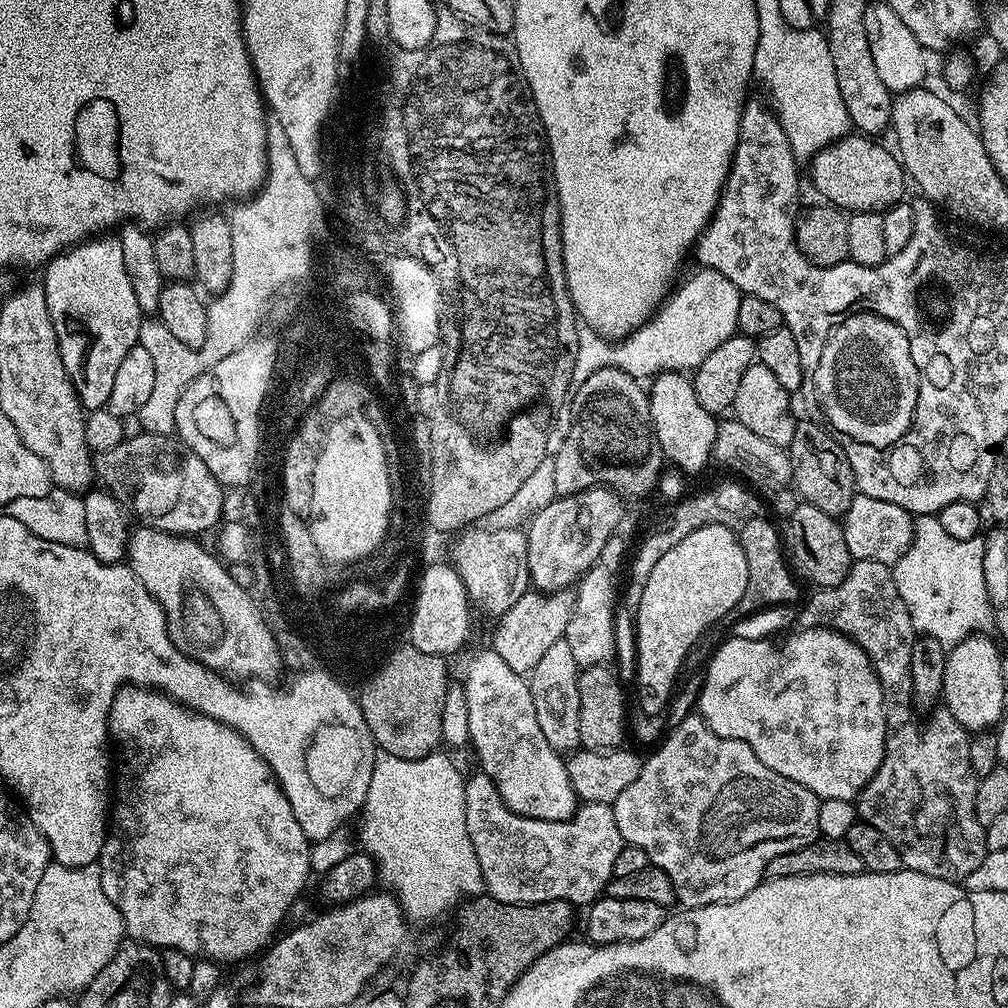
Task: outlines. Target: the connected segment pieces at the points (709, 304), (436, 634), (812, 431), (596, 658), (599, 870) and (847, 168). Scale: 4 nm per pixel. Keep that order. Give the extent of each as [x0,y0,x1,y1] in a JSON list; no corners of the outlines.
[[573,267,742,386],[408,563,470,658],[786,418,858,518],[564,566,618,665],[464,771,625,906],[812,134,906,213]]

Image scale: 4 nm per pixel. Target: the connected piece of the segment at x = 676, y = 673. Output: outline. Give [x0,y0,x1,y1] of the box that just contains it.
[634,524,746,716]

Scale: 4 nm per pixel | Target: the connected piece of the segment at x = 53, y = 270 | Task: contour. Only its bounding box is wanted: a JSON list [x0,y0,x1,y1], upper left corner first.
[43,234,142,410]

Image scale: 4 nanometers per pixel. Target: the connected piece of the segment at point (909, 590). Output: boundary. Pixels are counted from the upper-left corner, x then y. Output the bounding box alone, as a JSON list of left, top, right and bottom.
[891,514,993,646]

